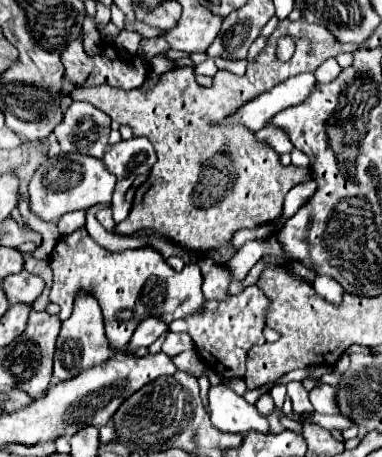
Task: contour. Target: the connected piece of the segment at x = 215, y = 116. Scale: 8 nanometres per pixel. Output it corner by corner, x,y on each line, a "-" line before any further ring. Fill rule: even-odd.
284,19
270,35
264,53
254,63
248,63
244,77
218,71
212,87
198,87
192,67
176,67
164,73
160,83
150,91
124,91
110,85
74,89
72,99
90,101
110,115
112,121
132,125
134,135
150,137
158,155
158,163
152,167
148,181
136,189
130,215
116,225
116,231
130,235
138,229
152,227
182,247
200,253
224,245
240,227
276,221
282,213
286,193
296,183
308,181
310,171
294,165
284,167
280,153
268,143
258,141
248,127
230,123
230,117
242,105
278,83
300,73
314,73
328,57
346,51
354,51
354,45
334,41
328,29
302,19
-
282,37
292,37
296,43
296,51
286,63
276,57
278,39

